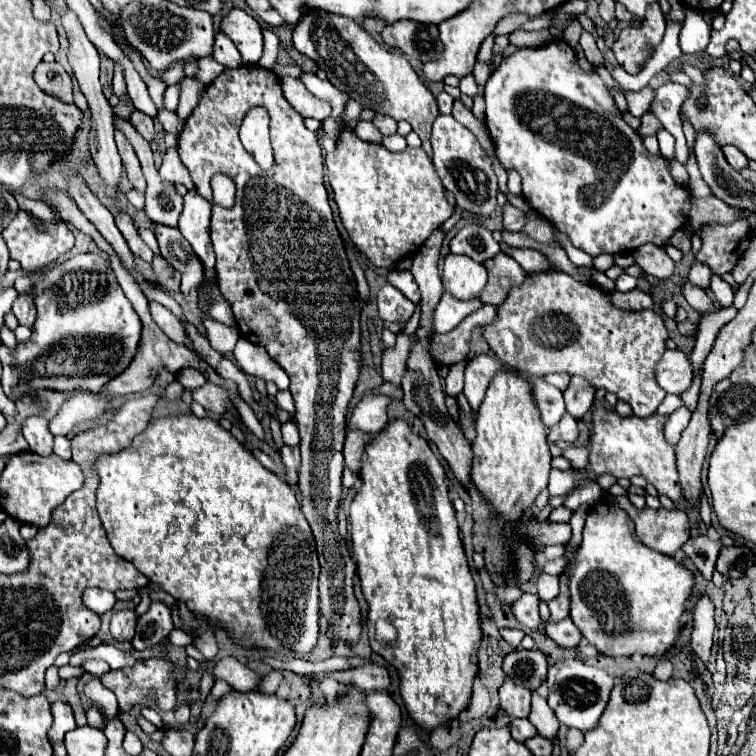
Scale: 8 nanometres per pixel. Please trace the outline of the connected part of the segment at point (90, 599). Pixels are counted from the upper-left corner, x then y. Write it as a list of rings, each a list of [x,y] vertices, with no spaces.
[[[91,587],[91,589],[87,589],[87,591],[83,593],[83,603],[85,603],[91,611],[95,611],[97,615],[103,615],[103,613],[111,611],[113,605],[115,605],[115,601],[117,601],[115,595],[113,595],[111,591],[107,591],[107,589]]]

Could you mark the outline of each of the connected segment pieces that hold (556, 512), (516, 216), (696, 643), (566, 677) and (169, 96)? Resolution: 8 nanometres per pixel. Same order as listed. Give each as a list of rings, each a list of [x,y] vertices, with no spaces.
[[[561,505],[561,507],[557,507],[557,509],[553,509],[553,511],[551,511],[549,519],[551,519],[551,521],[555,521],[555,523],[569,523],[571,515],[573,515],[573,511],[571,511],[569,507]]]
[[[505,203],[503,205],[503,227],[507,231],[521,231],[523,225],[525,225],[525,213],[513,207],[511,203]]]
[[[701,597],[701,601],[695,605],[695,617],[693,617],[693,635],[691,635],[691,647],[697,653],[697,657],[703,663],[709,663],[711,657],[711,645],[713,645],[713,603],[709,597]]]
[[[567,659],[567,661],[555,663],[549,669],[547,685],[549,685],[549,707],[555,711],[557,719],[567,727],[575,727],[585,733],[597,727],[607,707],[609,693],[615,685],[615,679],[605,669],[587,665],[581,659]]]
[[[171,85],[171,87],[167,87],[167,91],[165,91],[165,107],[169,109],[169,111],[175,111],[177,109],[177,99],[180,97],[180,87],[177,85]]]

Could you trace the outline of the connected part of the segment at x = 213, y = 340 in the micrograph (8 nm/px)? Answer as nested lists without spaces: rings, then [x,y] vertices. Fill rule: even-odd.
[[[203,313],[203,325],[209,333],[209,343],[215,351],[219,353],[229,353],[235,349],[235,343],[239,339],[239,331],[237,327],[227,327],[223,323],[217,323],[213,319],[205,319],[205,313]]]

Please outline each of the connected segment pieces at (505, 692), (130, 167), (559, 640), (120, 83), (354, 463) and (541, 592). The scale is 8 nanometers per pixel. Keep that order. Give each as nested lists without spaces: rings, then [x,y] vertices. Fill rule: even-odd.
[[[505,679],[505,683],[499,689],[501,709],[511,717],[527,717],[531,709],[531,691],[527,687],[517,687],[511,679]]]
[[[115,131],[115,143],[117,143],[117,149],[119,149],[119,155],[121,155],[127,179],[131,181],[133,189],[137,189],[139,193],[145,193],[145,187],[147,187],[145,185],[145,177],[141,173],[141,165],[139,165],[139,159],[137,159],[131,143],[119,131]]]
[[[569,617],[561,619],[559,623],[549,623],[545,633],[559,647],[577,647],[577,643],[581,641],[581,633],[579,633],[579,629],[573,625],[573,621]]]
[[[115,63],[115,77],[113,77],[113,91],[115,95],[119,95],[121,99],[125,97],[125,77],[123,77],[123,67],[119,63]]]
[[[347,431],[343,455],[345,455],[345,467],[351,469],[353,473],[359,473],[359,469],[361,469],[361,461],[359,459],[361,459],[361,453],[363,453],[363,447],[365,447],[367,439],[369,439],[367,433]]]
[[[539,573],[537,577],[537,595],[541,601],[549,603],[551,599],[555,599],[559,593],[559,577],[549,575],[549,573]]]

